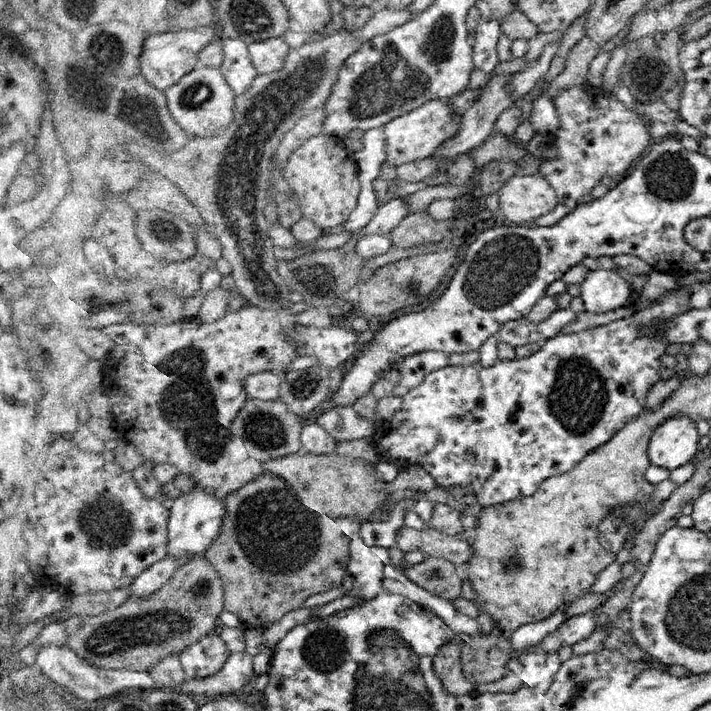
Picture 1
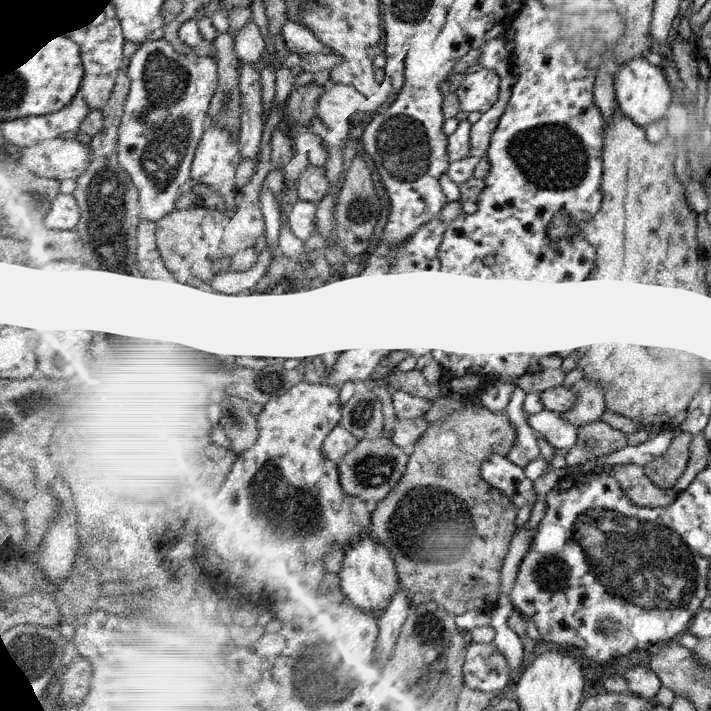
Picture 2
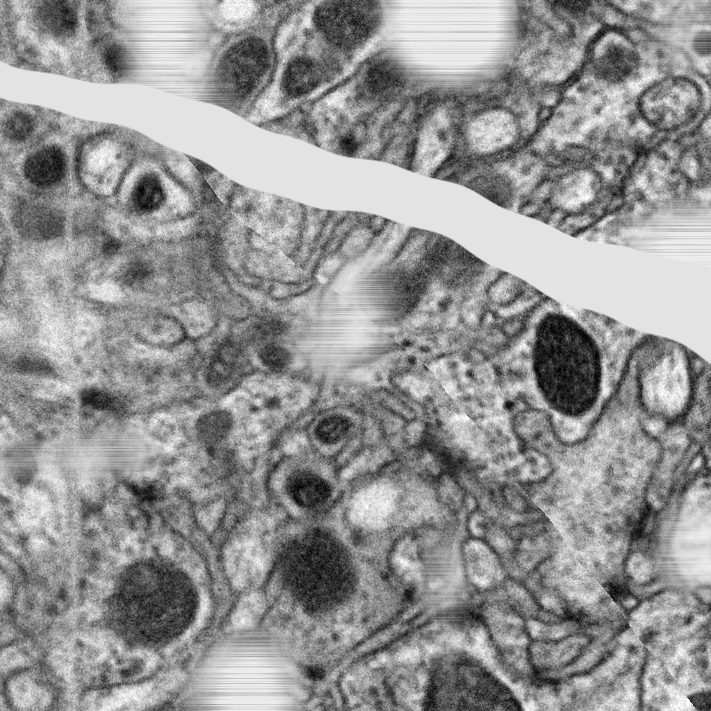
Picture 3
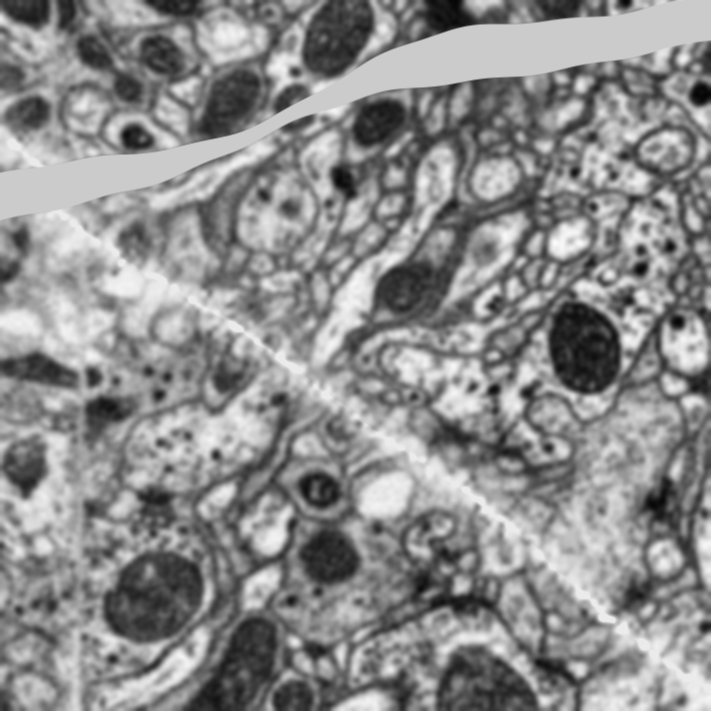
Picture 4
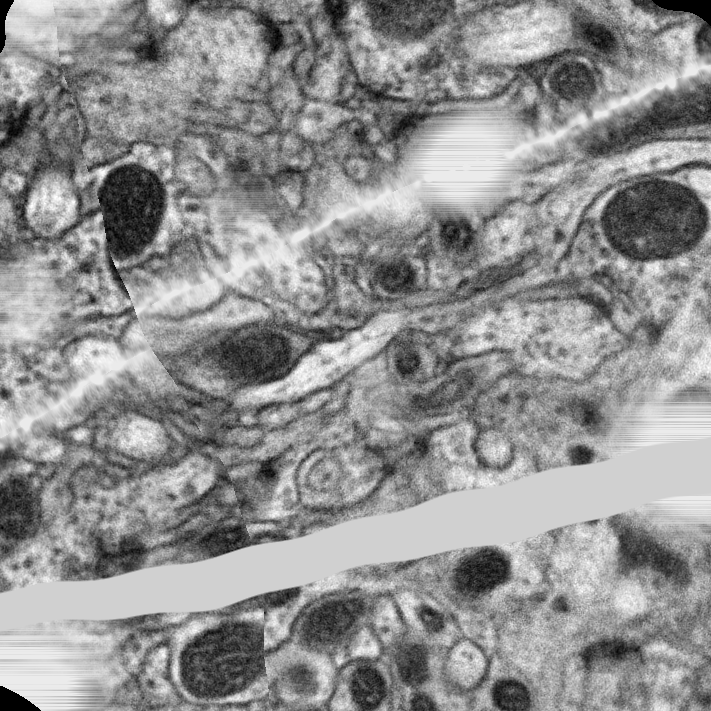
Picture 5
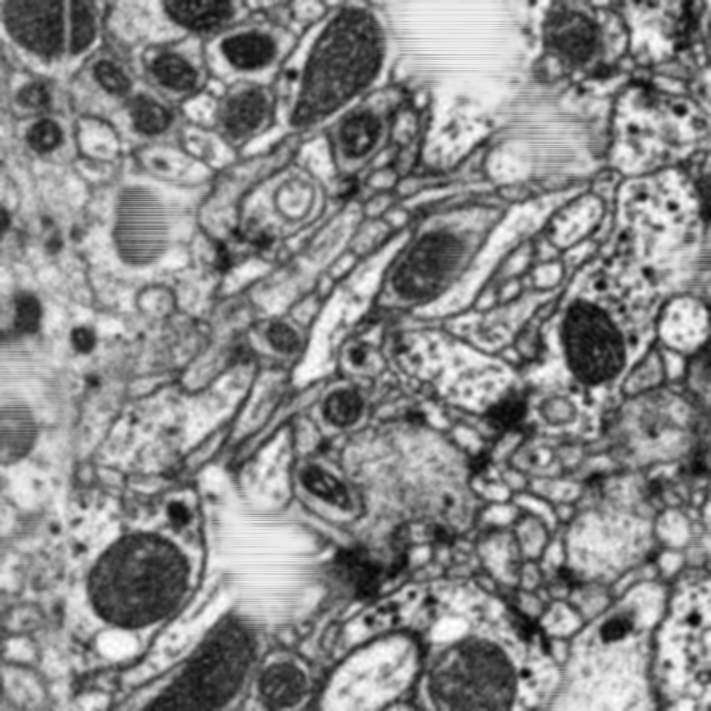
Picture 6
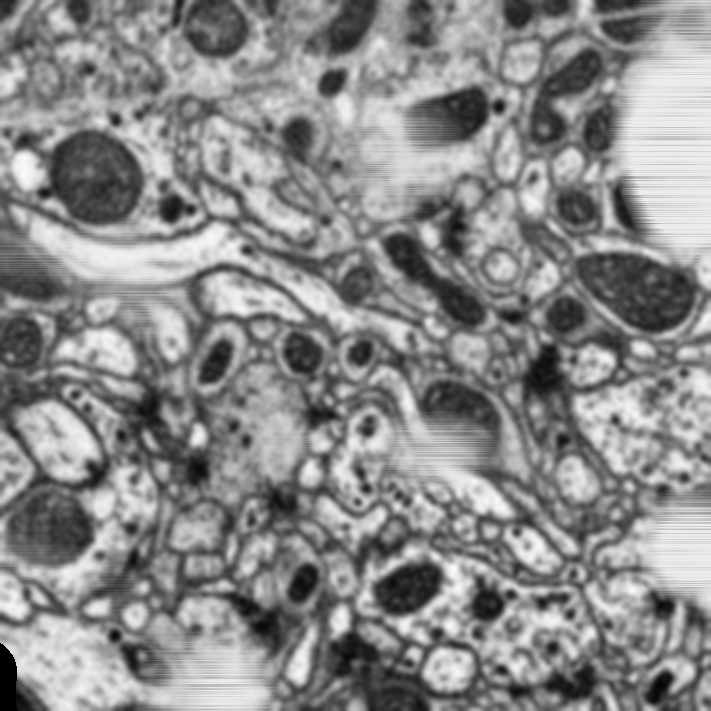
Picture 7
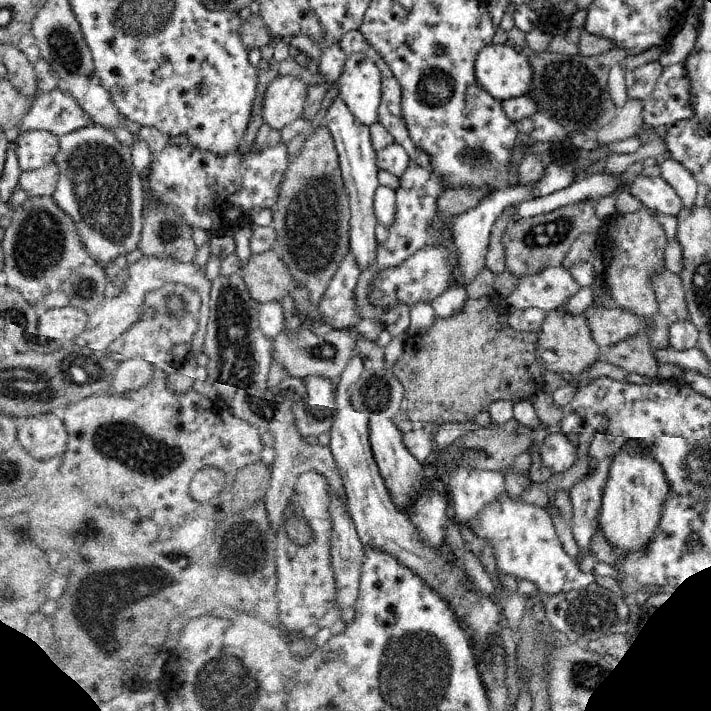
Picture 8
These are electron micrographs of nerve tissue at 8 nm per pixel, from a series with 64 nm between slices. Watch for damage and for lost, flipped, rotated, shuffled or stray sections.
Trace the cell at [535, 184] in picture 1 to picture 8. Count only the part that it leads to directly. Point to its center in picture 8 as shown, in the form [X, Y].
[287, 98]

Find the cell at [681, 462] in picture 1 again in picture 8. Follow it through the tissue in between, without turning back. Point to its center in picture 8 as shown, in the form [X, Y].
[504, 72]

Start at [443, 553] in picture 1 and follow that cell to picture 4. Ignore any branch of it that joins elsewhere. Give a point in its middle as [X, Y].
[531, 516]

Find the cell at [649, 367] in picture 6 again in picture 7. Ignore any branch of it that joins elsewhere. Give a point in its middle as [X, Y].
[371, 634]

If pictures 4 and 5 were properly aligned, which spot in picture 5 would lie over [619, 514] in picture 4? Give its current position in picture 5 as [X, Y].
[186, 64]

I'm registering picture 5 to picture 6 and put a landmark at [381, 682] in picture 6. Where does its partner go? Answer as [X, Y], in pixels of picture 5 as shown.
[487, 31]

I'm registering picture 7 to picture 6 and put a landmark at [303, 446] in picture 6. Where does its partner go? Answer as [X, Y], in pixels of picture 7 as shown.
[257, 320]

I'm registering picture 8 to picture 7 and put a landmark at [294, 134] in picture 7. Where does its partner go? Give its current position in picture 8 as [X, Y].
[250, 553]

